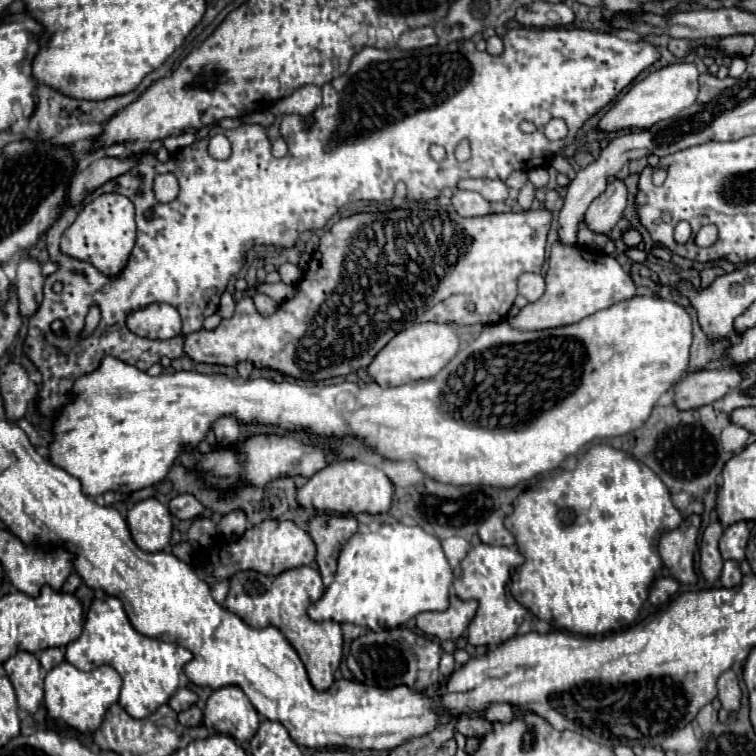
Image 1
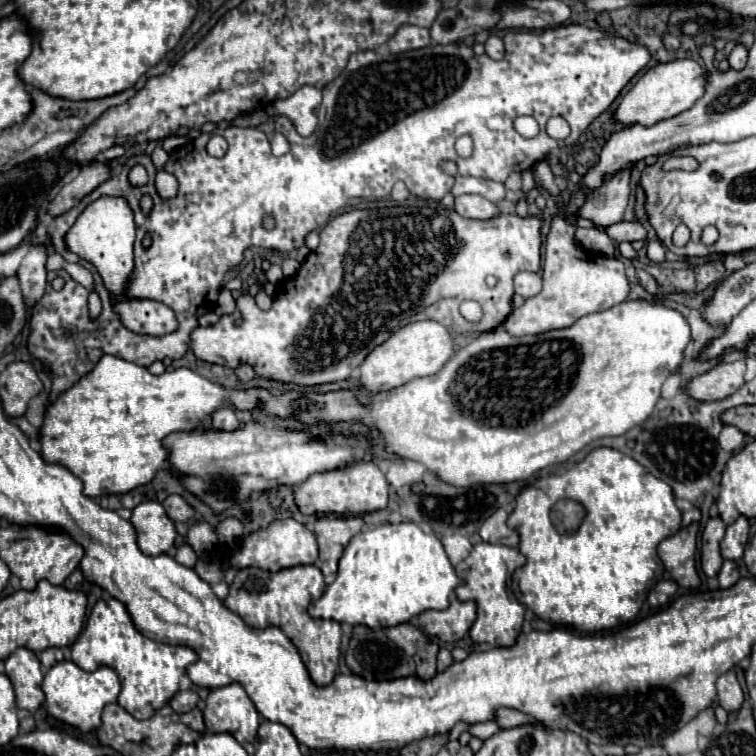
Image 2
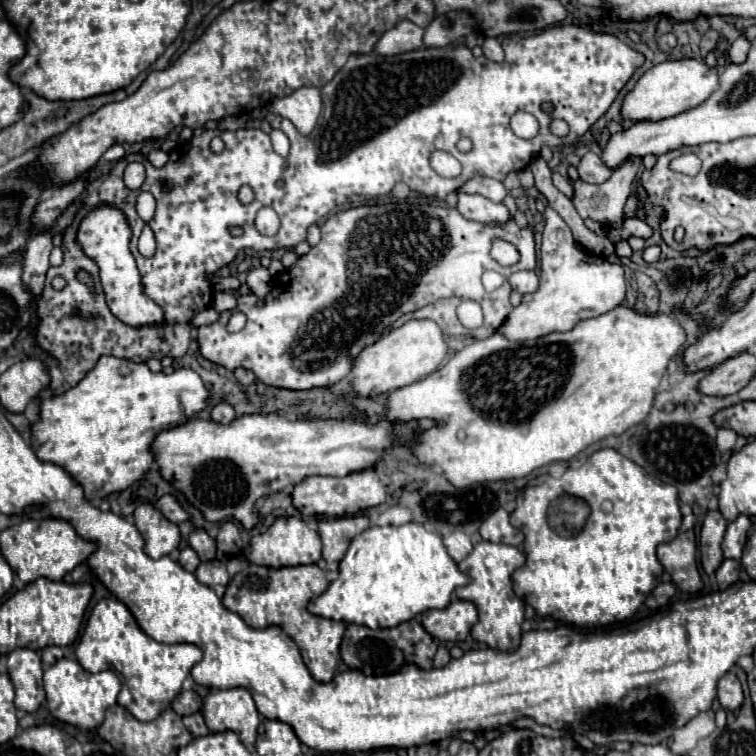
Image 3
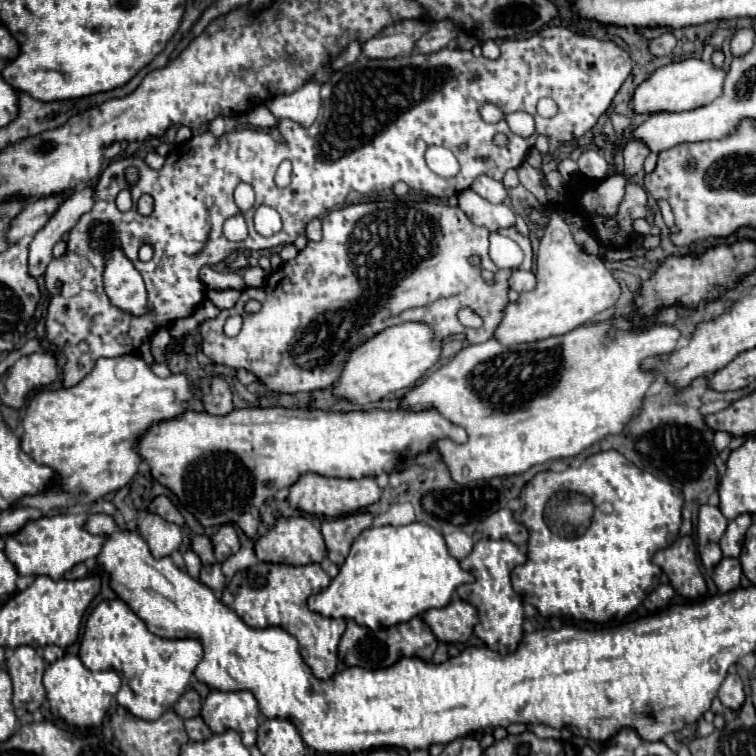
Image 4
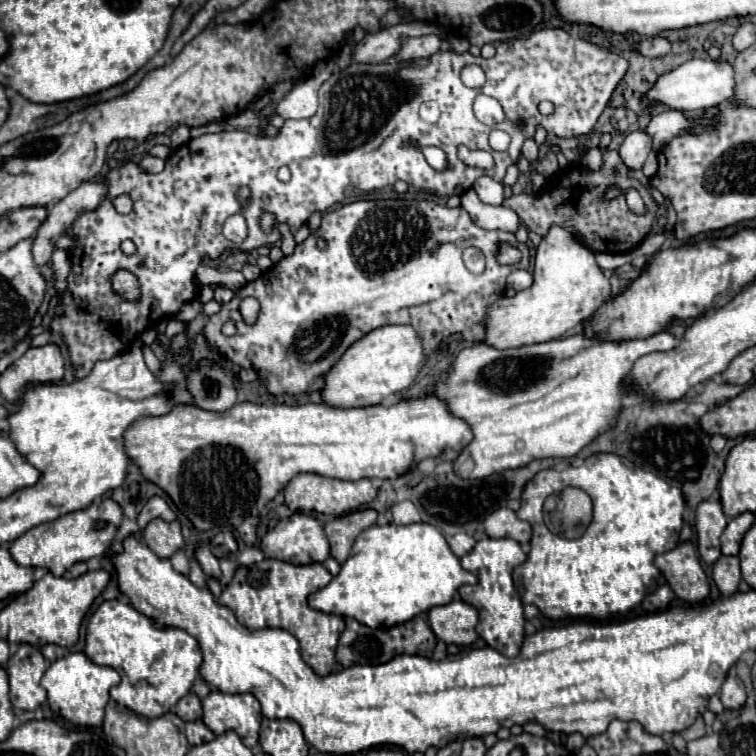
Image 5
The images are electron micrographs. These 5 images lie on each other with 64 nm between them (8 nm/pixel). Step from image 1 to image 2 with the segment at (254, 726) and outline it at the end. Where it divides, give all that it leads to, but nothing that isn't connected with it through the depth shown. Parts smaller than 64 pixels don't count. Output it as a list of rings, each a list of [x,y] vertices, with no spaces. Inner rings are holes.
[[[240,684],[210,690],[204,708],[206,732],[232,732],[238,742],[254,742],[260,714]]]

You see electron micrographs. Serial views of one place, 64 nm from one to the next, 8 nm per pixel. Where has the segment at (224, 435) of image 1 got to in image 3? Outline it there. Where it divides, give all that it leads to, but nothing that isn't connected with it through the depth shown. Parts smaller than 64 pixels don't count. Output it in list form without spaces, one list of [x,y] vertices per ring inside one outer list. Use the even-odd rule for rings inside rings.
[[[218,402],[216,406],[212,406],[212,420],[216,420],[216,422],[222,422],[222,424],[228,424],[228,422],[232,422],[234,418],[236,418],[236,412],[234,412],[234,408],[228,404],[228,402]]]

